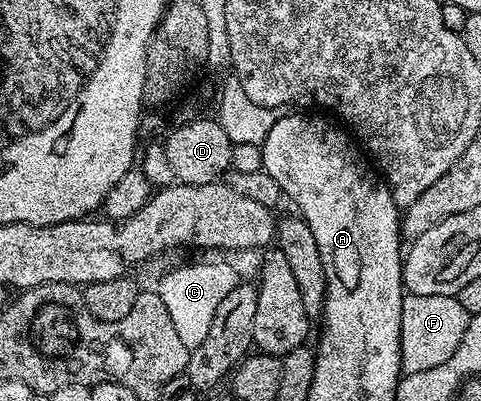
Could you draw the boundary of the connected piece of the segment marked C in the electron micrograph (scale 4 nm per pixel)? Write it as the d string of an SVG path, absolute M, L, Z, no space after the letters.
M202 261L199 265L182 265L162 277L162 282L156 285L160 299L164 299L164 307L168 307L168 315L172 319L176 332L184 342L184 347L190 350L200 347L212 328L212 318L216 316L216 307L232 287L240 284L238 273L226 261Z

